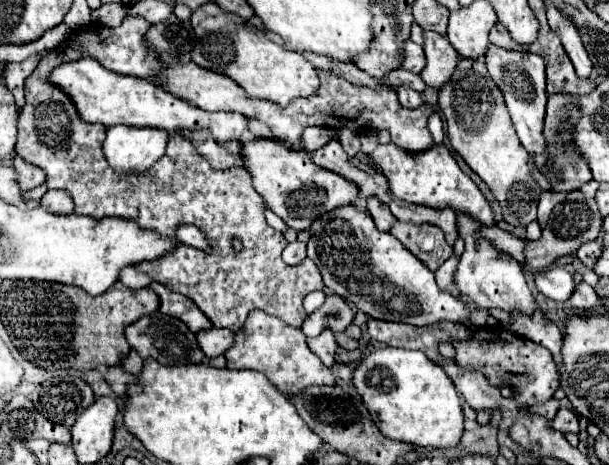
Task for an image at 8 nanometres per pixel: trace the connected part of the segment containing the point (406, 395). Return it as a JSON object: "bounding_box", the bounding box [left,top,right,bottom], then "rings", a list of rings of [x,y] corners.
{"bounding_box":[353,346,463,448],"rings":[[[383,346],[363,358],[353,372],[353,384],[373,422],[387,438],[419,448],[451,448],[459,444],[463,434],[461,396],[443,368],[423,352]]]}

